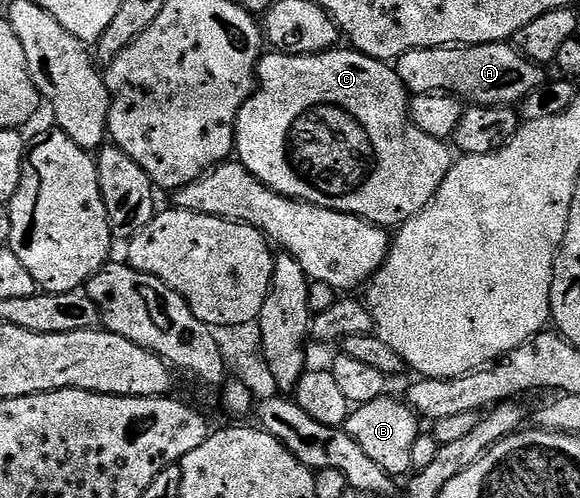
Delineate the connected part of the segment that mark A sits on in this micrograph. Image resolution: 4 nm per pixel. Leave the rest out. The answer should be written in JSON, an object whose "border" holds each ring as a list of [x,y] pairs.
{"border":[[[508,41],[473,47],[420,47],[416,51],[404,52],[395,60],[394,66],[402,85],[406,85],[412,95],[447,93],[477,107],[519,104],[546,79],[540,72],[543,70]]]}

